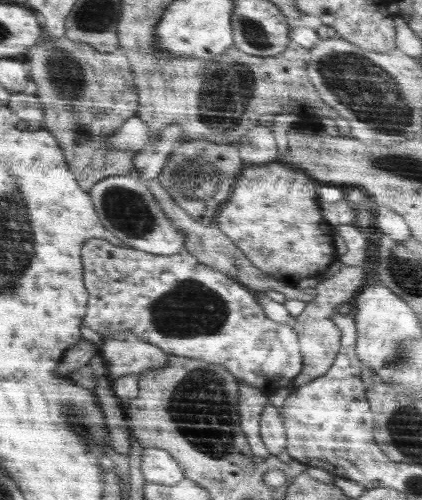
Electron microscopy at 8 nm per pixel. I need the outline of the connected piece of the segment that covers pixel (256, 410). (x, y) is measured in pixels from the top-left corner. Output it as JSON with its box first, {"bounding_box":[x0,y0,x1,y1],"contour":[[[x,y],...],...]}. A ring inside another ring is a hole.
{"bounding_box":[238,381,271,459],"contour":[[[239,381],[238,412],[241,416],[242,431],[254,455],[266,459],[271,455],[261,437],[261,419],[264,407],[268,404],[268,395],[259,387],[253,387]]]}

